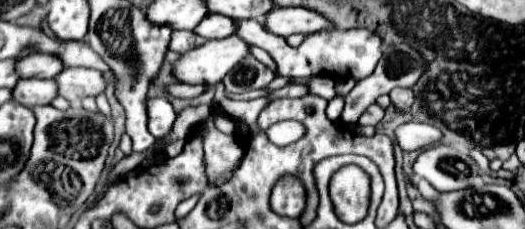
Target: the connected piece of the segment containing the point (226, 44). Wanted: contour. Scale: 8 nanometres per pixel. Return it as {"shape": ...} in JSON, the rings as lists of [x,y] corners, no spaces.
{"shape":[[[236,35],[224,39],[210,39],[202,47],[196,47],[182,55],[174,65],[174,75],[182,83],[190,85],[214,85],[250,55],[250,45]]]}

